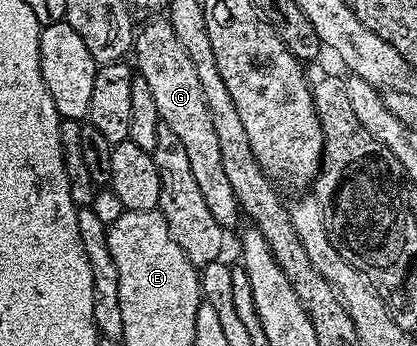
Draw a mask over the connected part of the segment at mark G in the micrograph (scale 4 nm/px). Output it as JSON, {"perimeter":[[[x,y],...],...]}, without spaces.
{"perimeter":[[[149,18],[145,25],[138,27],[135,32],[132,51],[137,54],[137,64],[135,63],[136,71],[147,82],[148,88],[151,90],[151,95],[155,97],[155,107],[159,110],[159,118],[162,124],[166,124],[168,128],[179,134],[179,142],[183,142],[183,150],[187,150],[187,162],[191,162],[191,174],[195,174],[195,183],[199,185],[199,191],[203,194],[203,202],[207,202],[207,210],[211,210],[211,218],[215,218],[215,222],[222,230],[230,230],[237,224],[237,219],[242,219],[242,211],[237,207],[237,199],[235,198],[235,190],[231,190],[231,182],[227,179],[227,174],[223,170],[223,158],[219,151],[219,138],[215,135],[215,122],[211,122],[211,112],[207,106],[207,98],[203,94],[203,86],[199,83],[199,76],[195,74],[195,64],[191,62],[191,58],[187,58],[187,50],[183,50],[179,38],[175,38],[175,30],[169,25],[168,19],[165,18]]]}

